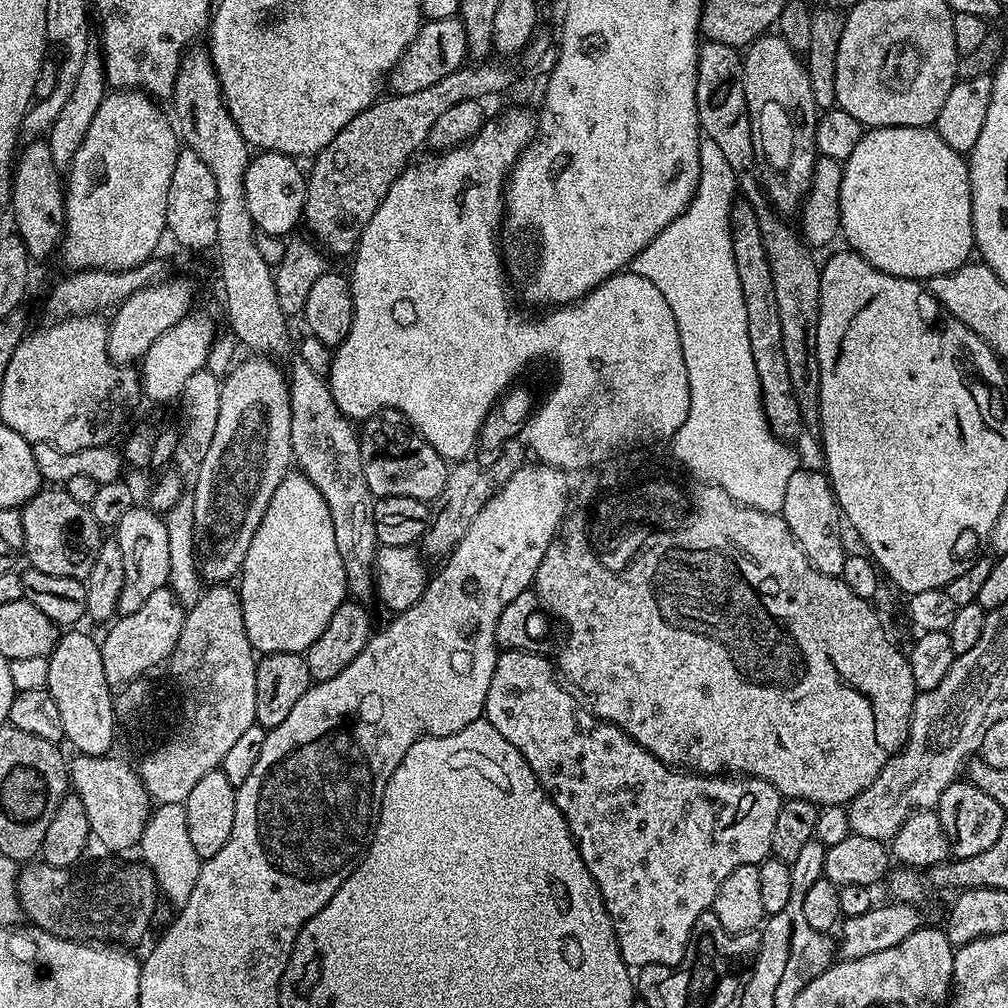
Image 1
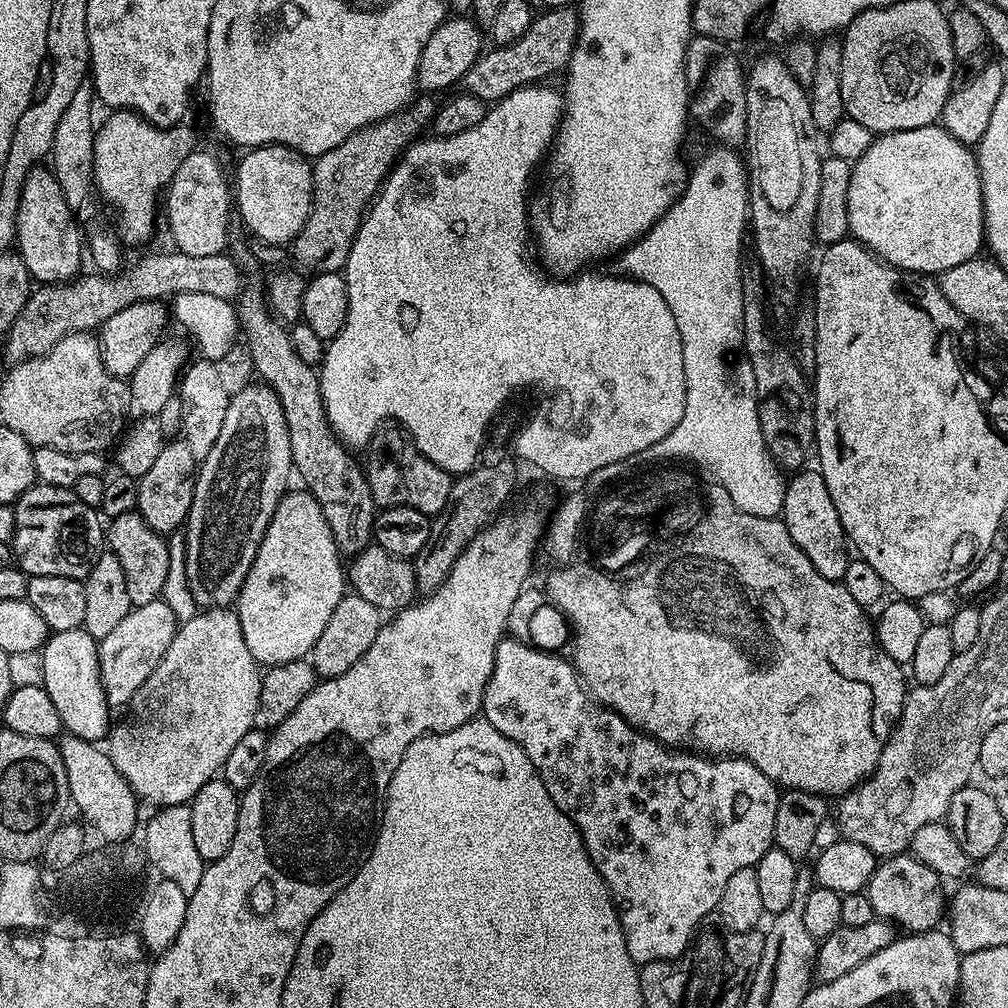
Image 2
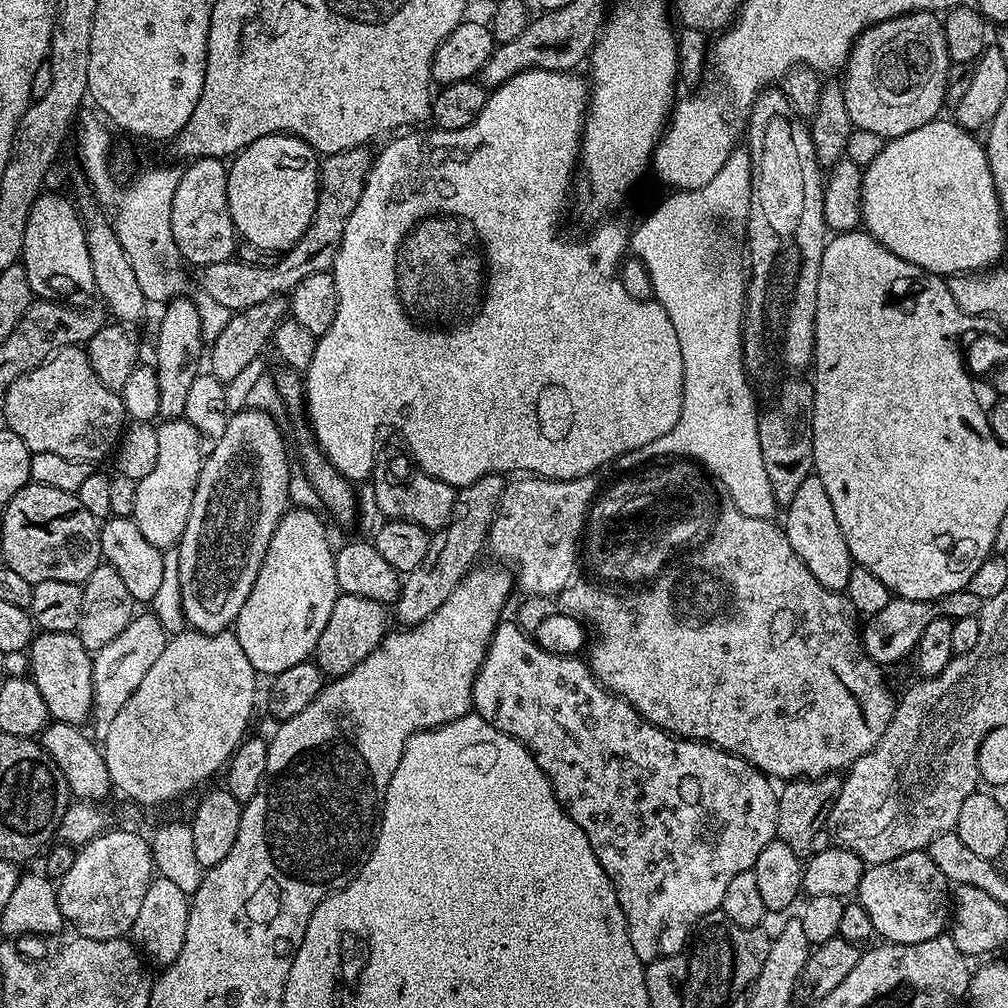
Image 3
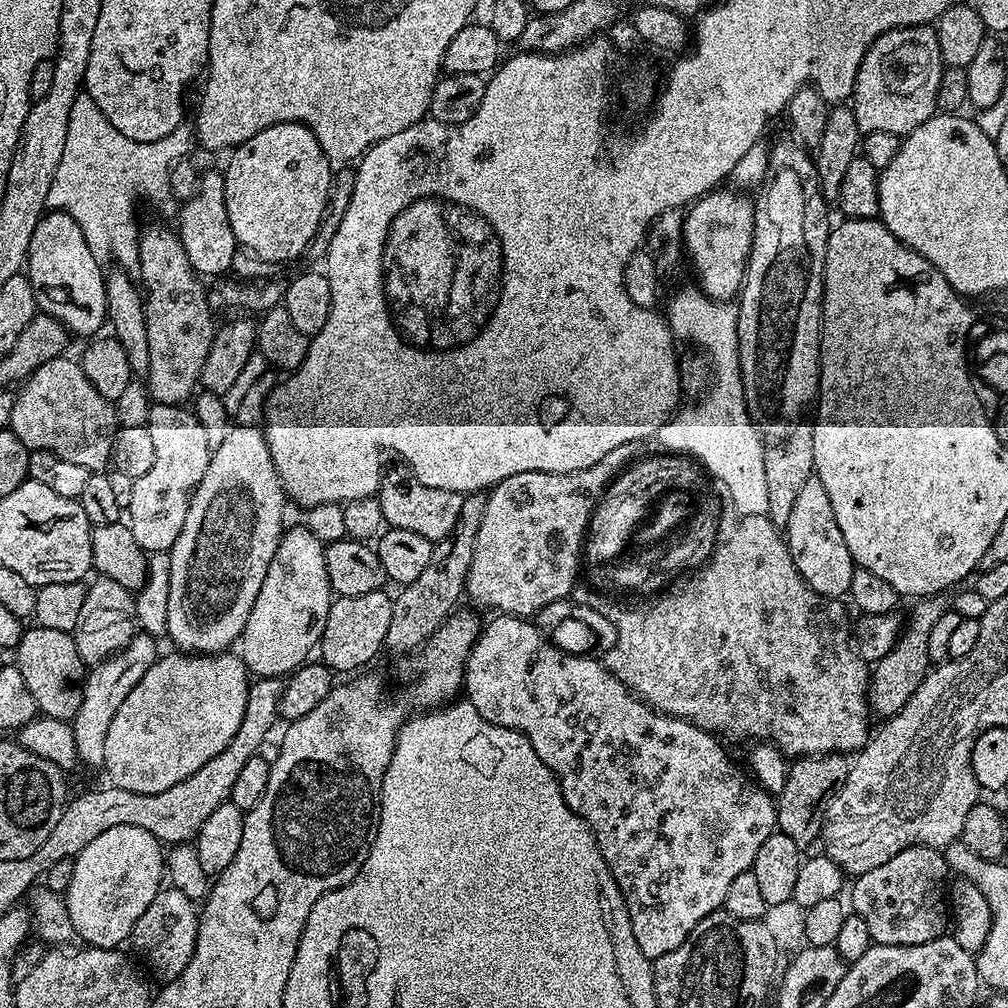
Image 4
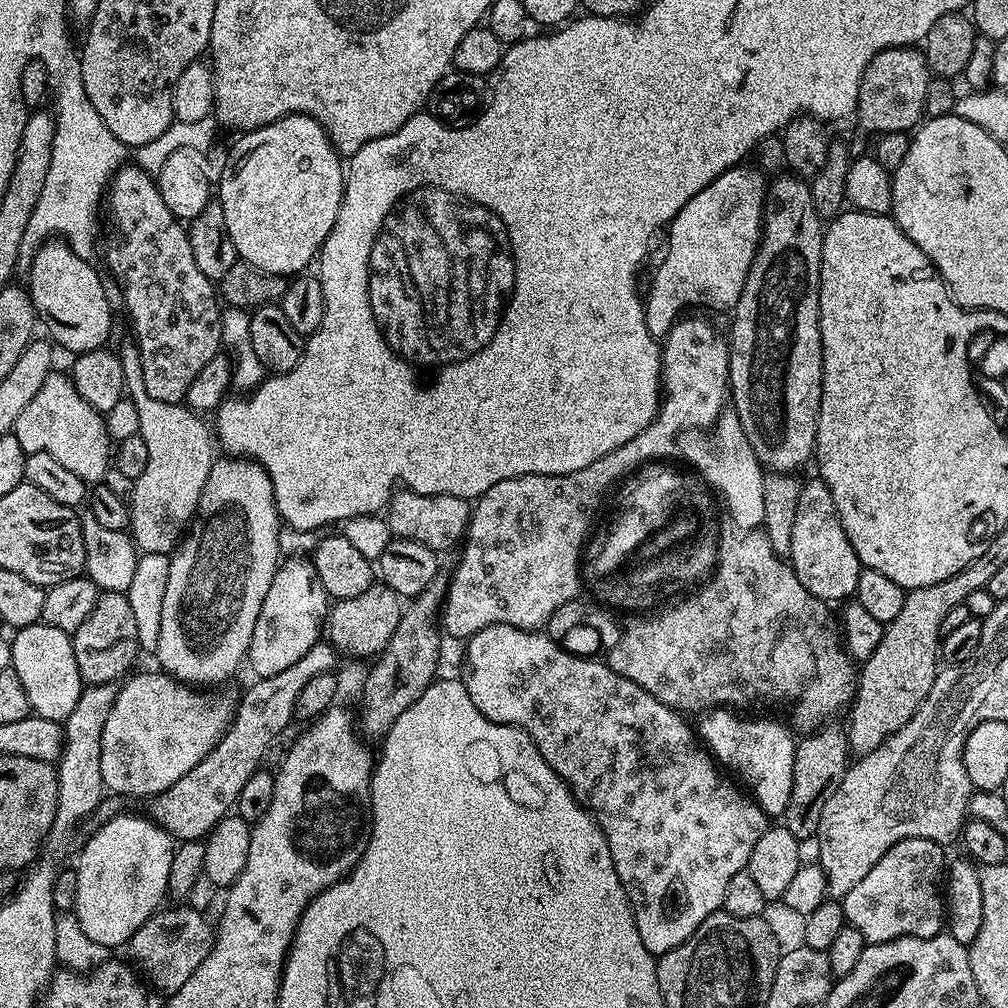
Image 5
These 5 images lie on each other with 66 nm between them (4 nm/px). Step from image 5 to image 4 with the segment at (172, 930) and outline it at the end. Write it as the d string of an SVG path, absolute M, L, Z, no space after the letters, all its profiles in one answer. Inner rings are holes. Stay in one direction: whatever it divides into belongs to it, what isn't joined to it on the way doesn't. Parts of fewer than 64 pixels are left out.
M168 886L160 890L145 913L138 918L130 942L145 962L167 982L177 977L193 956L198 924L199 915L195 901L179 889Z

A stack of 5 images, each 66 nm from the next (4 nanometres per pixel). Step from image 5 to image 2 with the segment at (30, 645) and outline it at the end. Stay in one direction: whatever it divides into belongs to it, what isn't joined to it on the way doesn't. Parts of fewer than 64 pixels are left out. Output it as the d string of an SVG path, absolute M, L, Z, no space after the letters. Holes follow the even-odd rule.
M84 627L52 632L47 642L44 643L38 659L40 659L40 668L44 671L44 677L42 677L44 689L46 694L50 694L50 698L58 710L58 718L63 731L69 736L77 736L83 740L103 741L110 731L110 719L108 720L110 709L100 677L97 637L91 636Z

